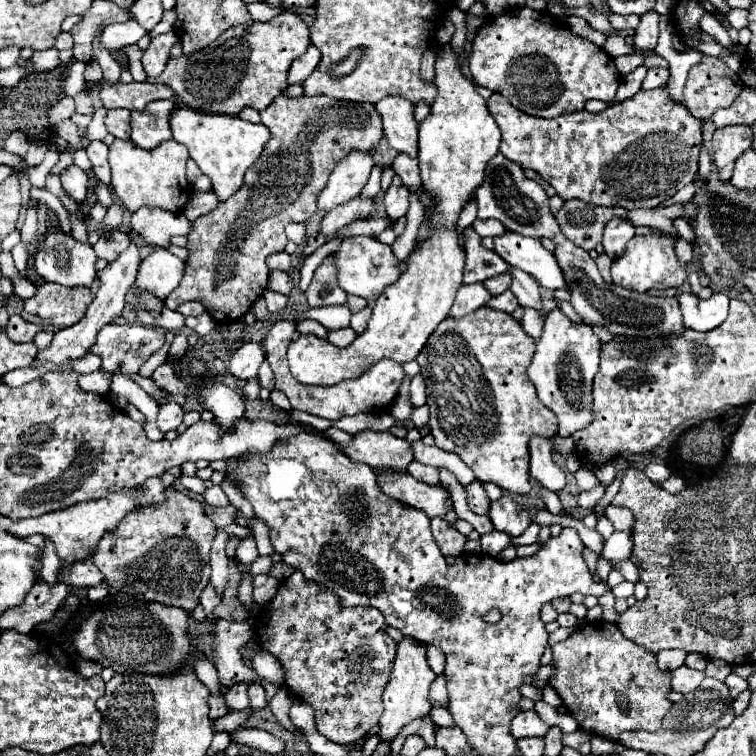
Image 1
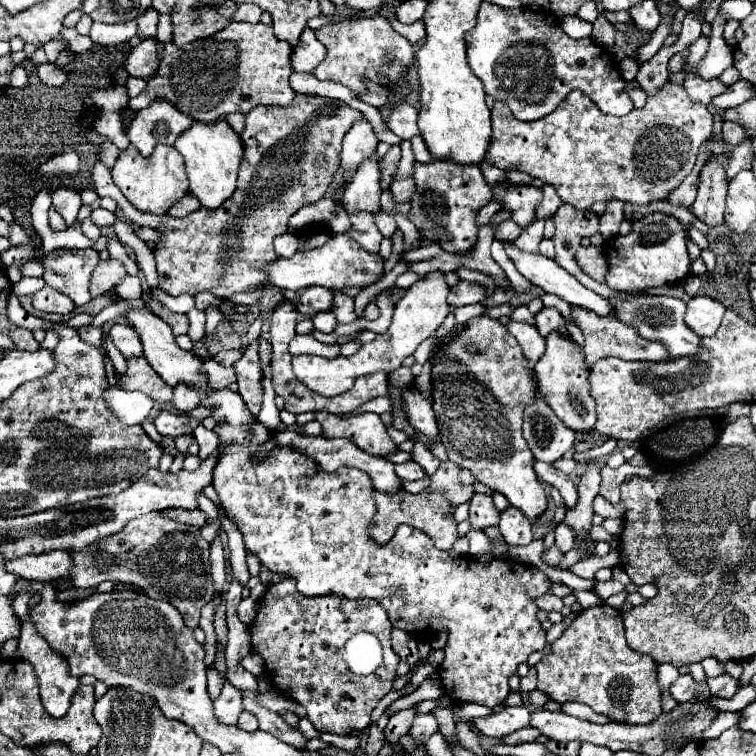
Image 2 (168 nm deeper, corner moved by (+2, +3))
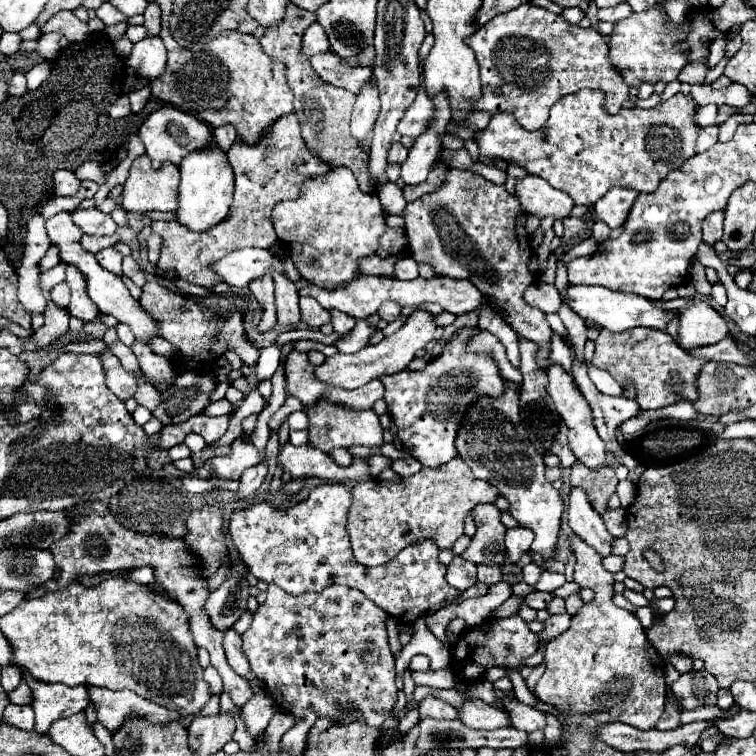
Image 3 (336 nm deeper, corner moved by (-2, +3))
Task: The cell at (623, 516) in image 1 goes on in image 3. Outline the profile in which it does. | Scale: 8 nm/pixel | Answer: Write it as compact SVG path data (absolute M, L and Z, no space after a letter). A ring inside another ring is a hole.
M577 462L571 468L569 480L571 480L571 486L579 486L587 492L589 502L599 514L605 512L607 500L617 490L617 484L619 484L615 470L611 466L601 466L597 470L591 470L591 468L585 468L581 462Z

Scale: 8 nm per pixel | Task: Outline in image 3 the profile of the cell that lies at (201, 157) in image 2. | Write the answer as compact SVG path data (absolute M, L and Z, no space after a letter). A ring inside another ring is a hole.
M211 136L209 148L201 148L201 152L191 152L181 160L181 184L179 184L179 208L177 218L181 224L189 226L195 232L203 232L221 220L225 220L227 210L233 200L233 168L227 164L227 152L219 148L217 140Z

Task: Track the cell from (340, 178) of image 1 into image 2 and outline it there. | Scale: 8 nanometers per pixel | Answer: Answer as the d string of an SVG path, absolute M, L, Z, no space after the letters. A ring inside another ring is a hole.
M361 116L353 122L349 132L343 138L343 152L341 152L341 168L345 172L353 172L359 168L359 164L377 148L377 136L371 126L371 122Z

